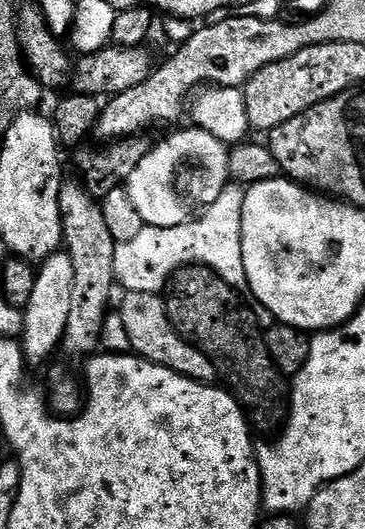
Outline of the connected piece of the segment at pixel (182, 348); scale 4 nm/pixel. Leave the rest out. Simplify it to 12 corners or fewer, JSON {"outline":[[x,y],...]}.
{"outline":[[129,292],[117,308],[131,352],[202,384],[213,362],[169,322],[162,295]]}

